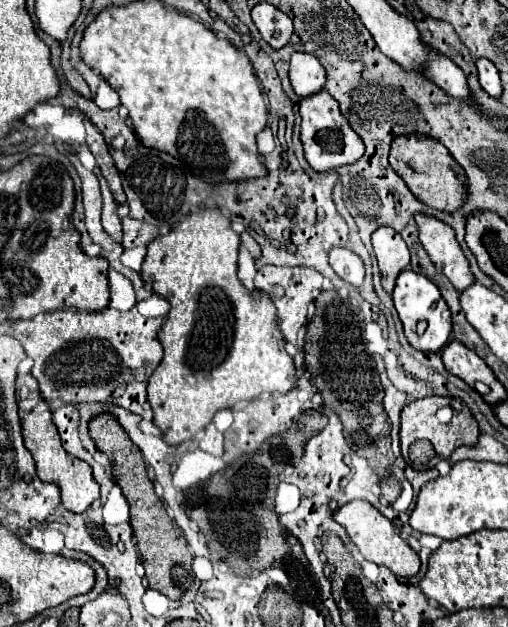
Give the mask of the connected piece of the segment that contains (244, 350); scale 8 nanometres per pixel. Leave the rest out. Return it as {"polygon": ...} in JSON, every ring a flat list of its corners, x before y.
{"polygon":[[202,208,188,214,166,236,158,236,148,244,140,276,152,282,154,292,170,302,170,312,158,332,164,346,164,358,148,380,148,400,154,410,154,424,164,432,168,444,182,444,206,428,212,416,236,402,252,400,262,392,288,392,296,384,294,360,284,350,284,338,278,326,276,306,272,298,256,302,250,290,236,278,240,236,230,228,220,208]]}

